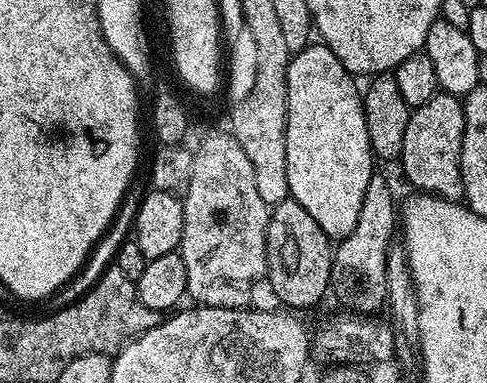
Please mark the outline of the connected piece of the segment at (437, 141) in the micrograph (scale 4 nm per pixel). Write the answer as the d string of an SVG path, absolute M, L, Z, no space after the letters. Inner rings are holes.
M437 92L426 104L409 113L406 137L398 159L404 165L407 180L417 191L459 201L464 195L461 184L460 153L464 135L464 104L455 94Z

